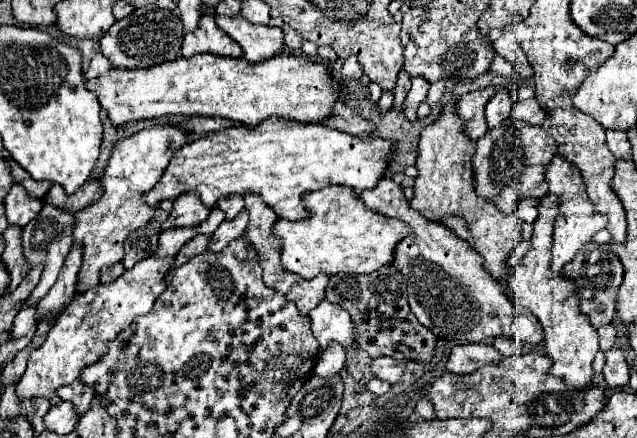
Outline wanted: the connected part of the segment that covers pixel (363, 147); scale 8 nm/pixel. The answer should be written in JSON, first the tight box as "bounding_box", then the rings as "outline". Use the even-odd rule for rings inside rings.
{"bounding_box":[143,119,391,219],"outline":[[[267,119],[255,129],[249,127],[229,127],[219,129],[213,133],[203,135],[197,141],[185,143],[181,149],[173,153],[173,159],[169,161],[165,173],[161,175],[159,183],[143,195],[145,203],[149,207],[157,207],[165,199],[177,199],[179,195],[195,191],[201,197],[201,203],[205,207],[215,207],[219,197],[227,195],[259,195],[275,213],[279,219],[305,219],[307,211],[301,205],[301,193],[323,189],[327,185],[347,185],[357,191],[373,189],[381,175],[385,175],[387,163],[391,159],[391,143],[377,137],[355,137],[337,129],[329,129],[325,125],[315,123],[295,123],[295,121],[283,121],[283,119]]]}

